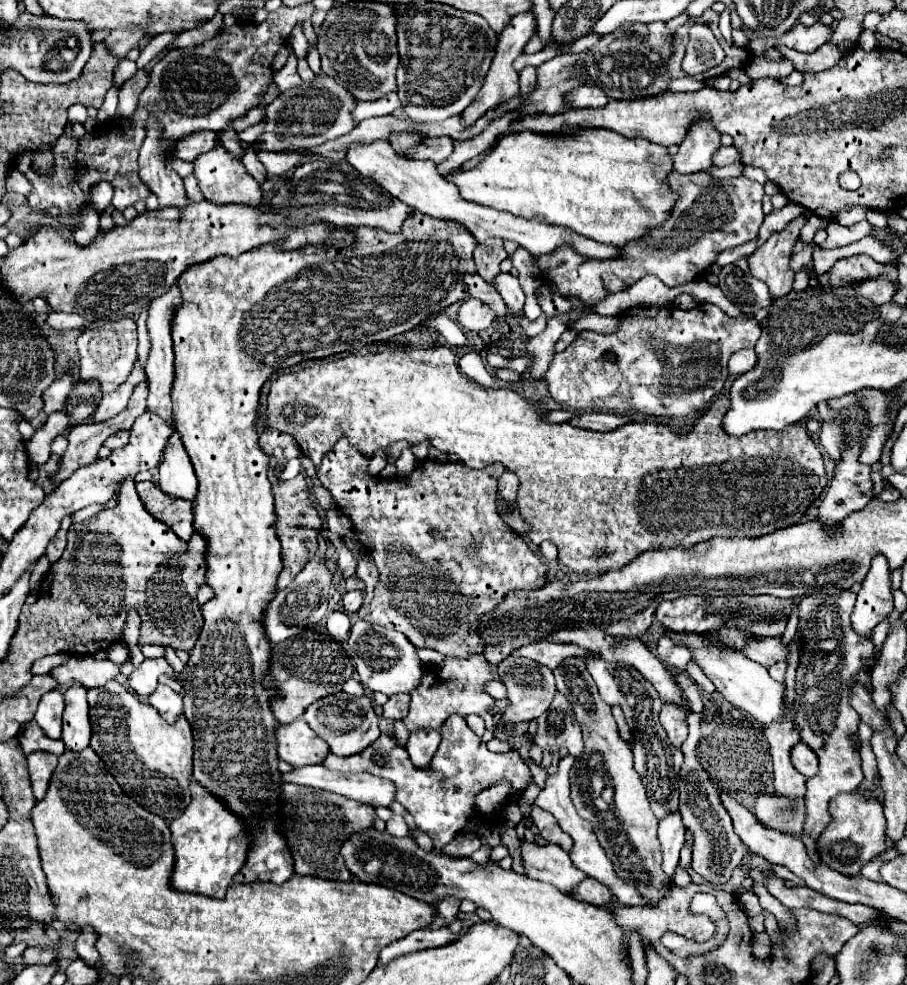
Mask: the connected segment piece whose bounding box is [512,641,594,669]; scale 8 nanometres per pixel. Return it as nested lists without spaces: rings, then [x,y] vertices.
[[[552,641],[524,645],[524,647],[516,649],[516,653],[512,653],[512,655],[528,657],[542,665],[548,665],[550,669],[556,669],[568,657],[584,657],[584,659],[594,657],[592,653],[588,653],[588,649],[580,649],[580,645],[560,645],[560,643],[552,643]]]

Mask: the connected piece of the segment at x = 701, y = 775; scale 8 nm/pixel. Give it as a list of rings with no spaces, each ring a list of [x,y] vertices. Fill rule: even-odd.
[[[692,712],[688,716],[688,737],[681,746],[684,753],[684,765],[680,771],[680,815],[684,821],[684,827],[694,833],[694,845],[692,845],[692,869],[700,873],[708,883],[726,883],[732,875],[732,869],[740,865],[746,845],[740,841],[740,837],[734,833],[732,819],[728,817],[728,811],[724,809],[720,801],[720,791],[712,783],[710,775],[702,769],[702,765],[696,759],[696,747],[700,741],[701,713]]]

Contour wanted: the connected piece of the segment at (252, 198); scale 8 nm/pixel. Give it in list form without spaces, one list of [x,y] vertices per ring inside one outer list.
[[[214,147],[208,153],[202,153],[194,159],[194,177],[204,193],[204,197],[212,203],[248,203],[258,205],[262,199],[260,183],[246,171],[244,163],[224,147]]]

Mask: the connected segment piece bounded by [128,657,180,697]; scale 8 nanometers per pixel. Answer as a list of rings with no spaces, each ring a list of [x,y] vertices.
[[[146,659],[140,667],[136,667],[136,671],[128,677],[130,681],[130,689],[134,689],[138,695],[148,697],[150,693],[154,693],[154,689],[158,687],[158,679],[162,675],[170,675],[176,681],[180,681],[180,673],[174,673],[174,669],[168,665],[168,661],[162,659]]]

